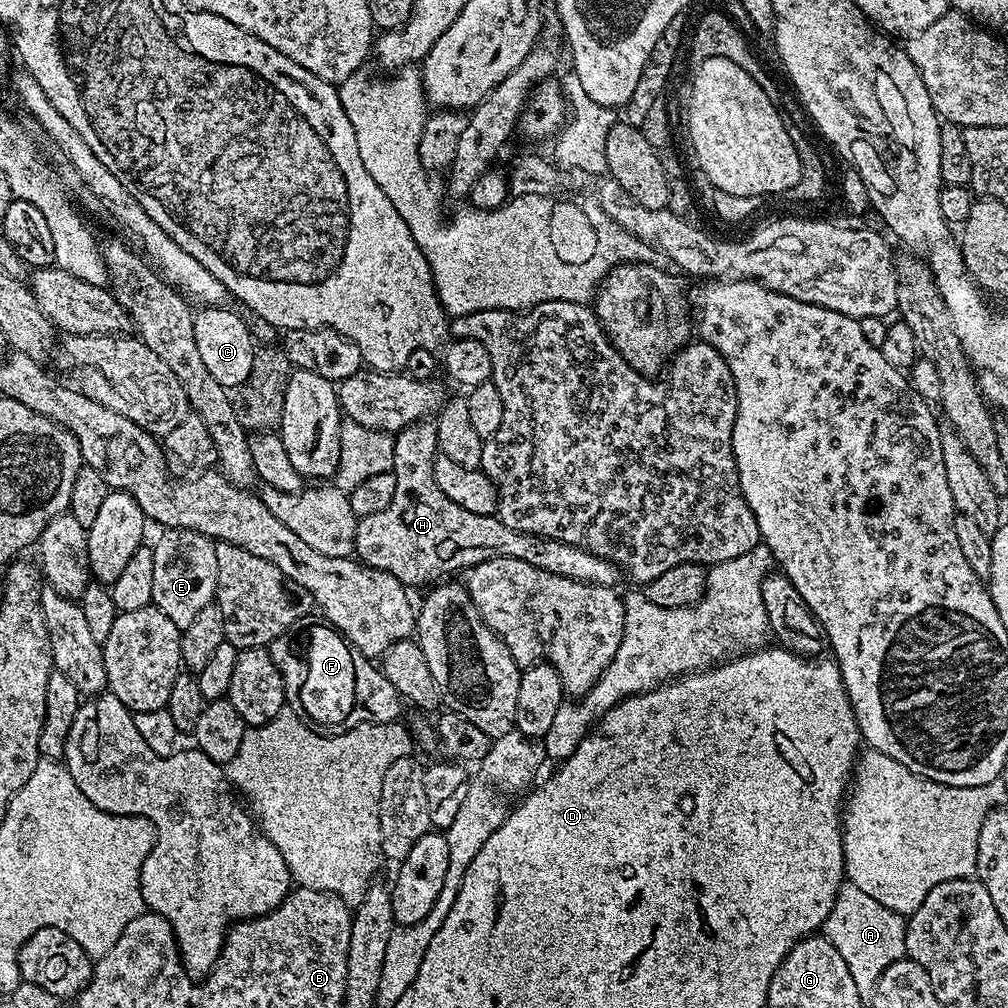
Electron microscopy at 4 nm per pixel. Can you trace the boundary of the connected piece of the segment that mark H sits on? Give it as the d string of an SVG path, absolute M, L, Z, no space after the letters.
M431 419L419 420L416 424L406 426L394 436L394 462L398 487L394 490L394 499L390 506L382 510L382 514L361 516L356 521L355 559L366 567L377 568L398 578L405 586L412 584L428 584L443 581L451 572L473 568L478 562L486 562L490 558L509 556L522 558L522 562L530 562L530 566L538 566L542 570L550 570L550 574L562 574L564 578L574 578L578 582L597 584L607 588L616 588L622 580L620 567L606 558L598 558L598 554L590 554L578 546L570 546L566 542L547 540L545 536L526 534L518 530L510 530L500 521L499 515L479 516L470 514L470 510L462 510L458 502L450 502L446 494L438 488L434 480L434 462L438 455L436 445L436 425Z

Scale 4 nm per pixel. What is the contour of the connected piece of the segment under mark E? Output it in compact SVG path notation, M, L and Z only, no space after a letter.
M169 528L159 533L156 544L151 545L154 554L154 594L152 604L174 626L183 630L194 622L202 608L216 599L218 582L218 554L216 541L189 528Z

